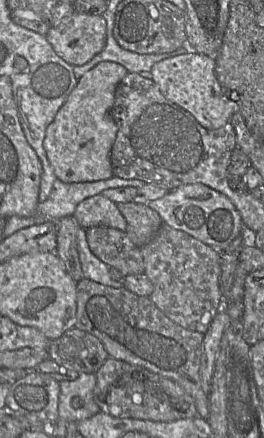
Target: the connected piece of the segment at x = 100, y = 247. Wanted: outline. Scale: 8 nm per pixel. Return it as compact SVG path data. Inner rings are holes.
M92 226L85 230L91 252L102 262L124 276L144 273L142 252L125 231L107 226Z

